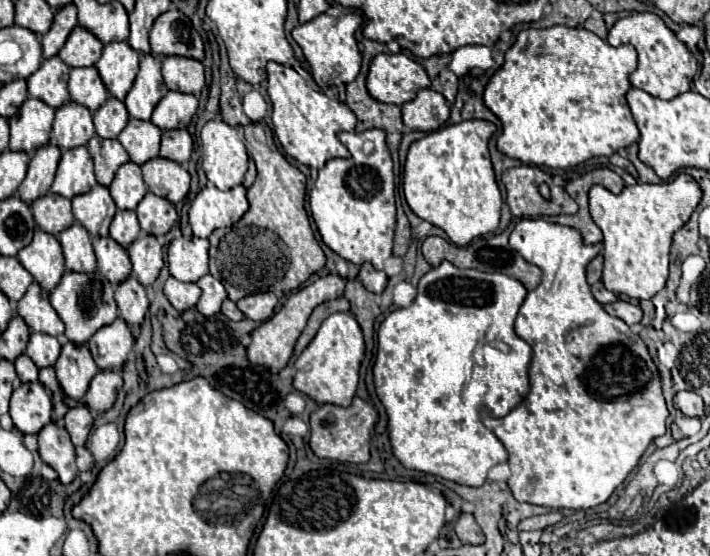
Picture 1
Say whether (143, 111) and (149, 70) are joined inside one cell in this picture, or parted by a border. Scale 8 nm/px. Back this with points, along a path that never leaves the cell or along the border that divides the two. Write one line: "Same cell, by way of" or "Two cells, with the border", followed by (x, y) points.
Same cell, by way of (144, 105), (152, 95)

